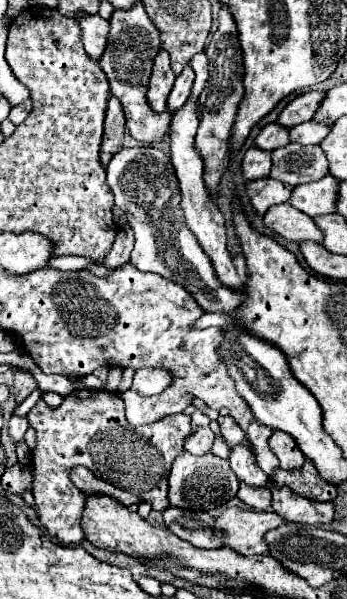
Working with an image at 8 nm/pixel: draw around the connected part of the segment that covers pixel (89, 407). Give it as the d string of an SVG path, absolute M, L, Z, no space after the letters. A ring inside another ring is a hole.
M77 389L63 399L61 407L51 409L43 399L27 415L29 425L37 431L37 451L33 451L33 497L35 511L43 527L67 545L81 543L85 539L81 531L83 495L71 483L69 469L85 465L95 471L103 481L137 495L141 501L151 503L153 509L163 511L167 501L167 475L171 463L181 455L185 437L191 435L189 417L179 413L163 417L151 425L133 427L125 419L125 403L119 395L109 391Z

